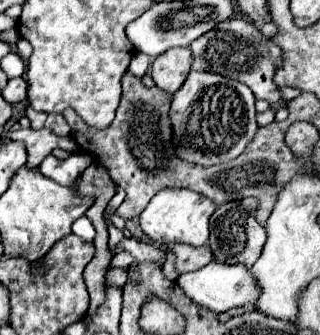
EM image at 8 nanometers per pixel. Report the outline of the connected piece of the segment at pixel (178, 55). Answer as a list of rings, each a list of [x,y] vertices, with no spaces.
[[[170,48],[152,62],[150,76],[154,78],[158,88],[174,94],[186,80],[190,68],[192,68],[192,50]]]

